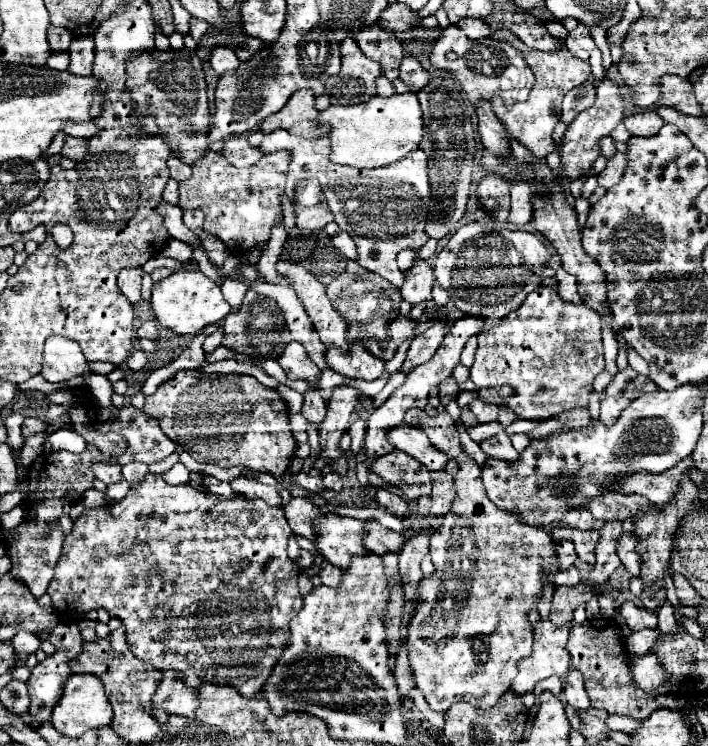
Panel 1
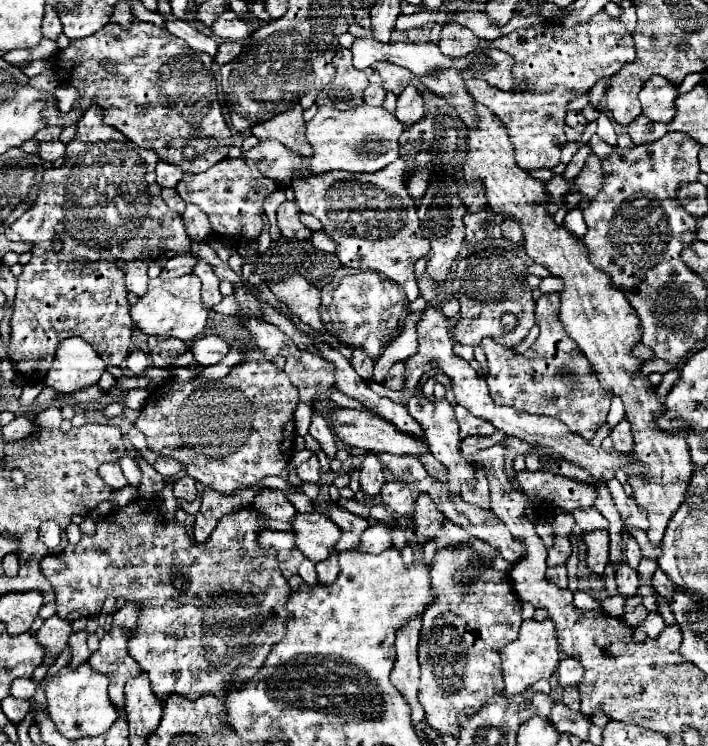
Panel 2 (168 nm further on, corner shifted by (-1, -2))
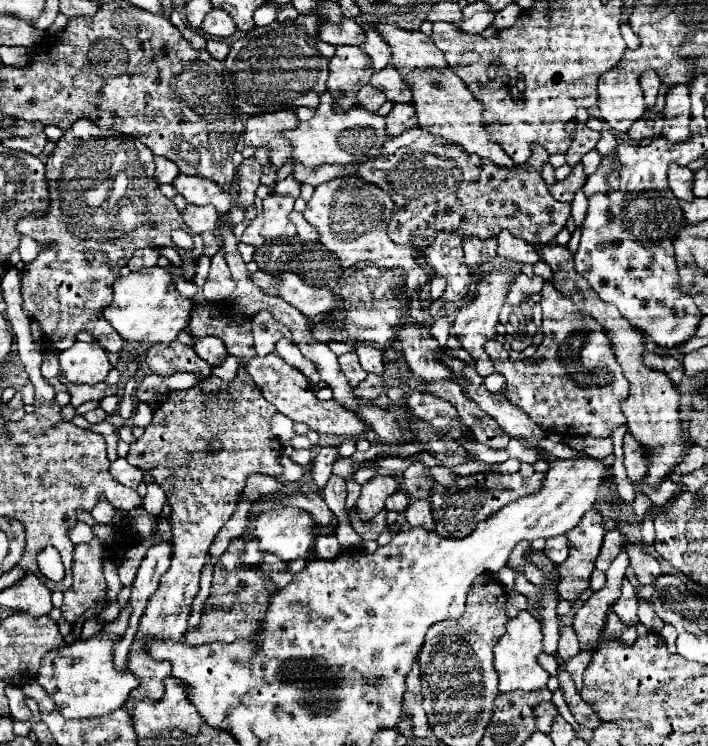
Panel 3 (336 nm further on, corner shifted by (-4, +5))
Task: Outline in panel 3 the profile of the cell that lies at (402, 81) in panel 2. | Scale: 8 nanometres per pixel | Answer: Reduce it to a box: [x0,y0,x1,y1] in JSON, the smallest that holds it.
[370,65,410,103]

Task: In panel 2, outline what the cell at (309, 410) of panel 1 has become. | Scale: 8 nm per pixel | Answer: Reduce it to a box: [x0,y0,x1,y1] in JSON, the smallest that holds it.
[309,416,337,460]

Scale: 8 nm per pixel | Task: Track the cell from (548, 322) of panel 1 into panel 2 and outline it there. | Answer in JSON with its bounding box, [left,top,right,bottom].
[481,294,611,440]

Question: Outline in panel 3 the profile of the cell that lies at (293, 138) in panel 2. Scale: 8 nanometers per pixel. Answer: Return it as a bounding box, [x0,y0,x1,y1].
[244,113,290,167]

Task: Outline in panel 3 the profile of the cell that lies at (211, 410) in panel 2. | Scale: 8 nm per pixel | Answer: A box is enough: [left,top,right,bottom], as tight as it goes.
[128,363,282,701]

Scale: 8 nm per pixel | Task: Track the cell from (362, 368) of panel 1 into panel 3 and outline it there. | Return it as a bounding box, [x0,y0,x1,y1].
[356,345,384,373]

